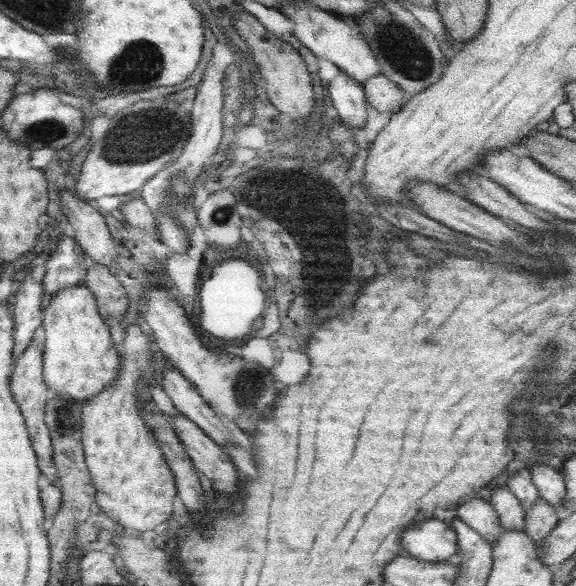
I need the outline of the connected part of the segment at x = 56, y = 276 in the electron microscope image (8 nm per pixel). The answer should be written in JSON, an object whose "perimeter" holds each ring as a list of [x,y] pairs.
{"perimeter":[[[60,236],[45,262],[45,274],[41,280],[43,307],[57,291],[83,285],[87,265],[88,260],[80,253],[72,237]]]}

